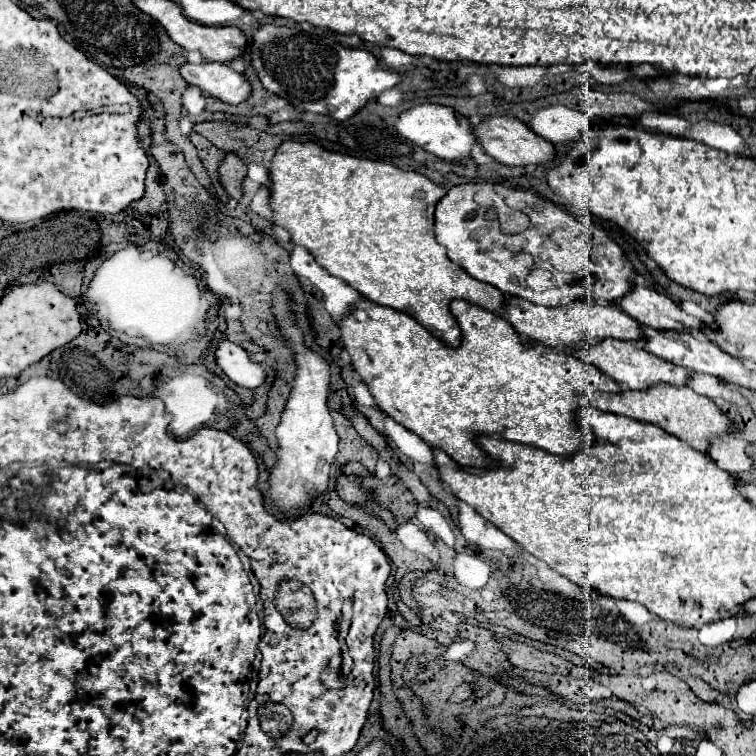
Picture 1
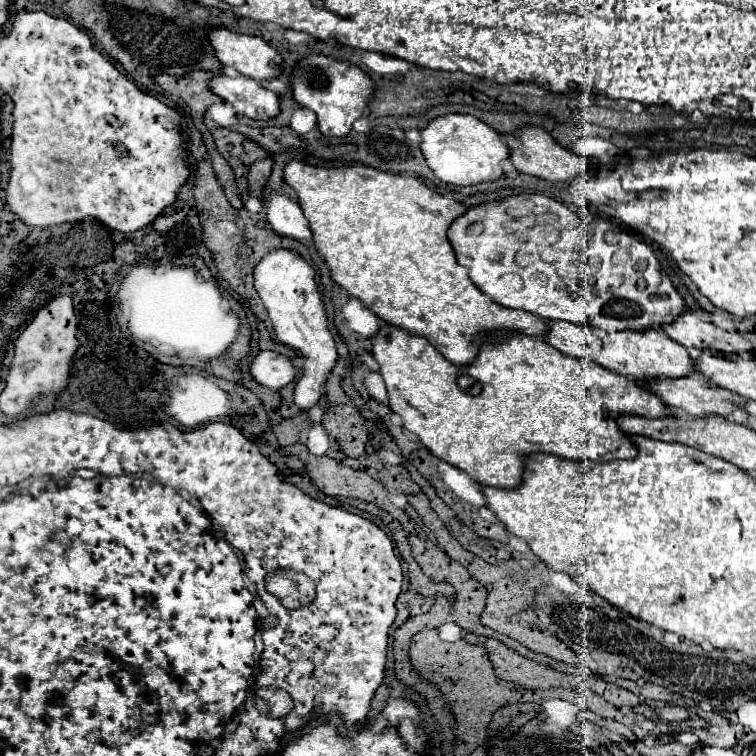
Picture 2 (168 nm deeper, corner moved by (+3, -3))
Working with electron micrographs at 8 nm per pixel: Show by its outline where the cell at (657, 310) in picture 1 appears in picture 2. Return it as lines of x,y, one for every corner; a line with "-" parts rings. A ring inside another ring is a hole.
704,313
680,315
672,323
664,323
662,331
682,347
688,347
688,351
710,349
738,355
750,355
754,351
754,343
746,335
716,327

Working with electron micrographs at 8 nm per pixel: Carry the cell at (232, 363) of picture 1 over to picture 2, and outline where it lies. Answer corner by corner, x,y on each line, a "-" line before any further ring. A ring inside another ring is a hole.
258,351
248,365
248,375
268,389
280,389
294,379
294,367
290,361
274,351

